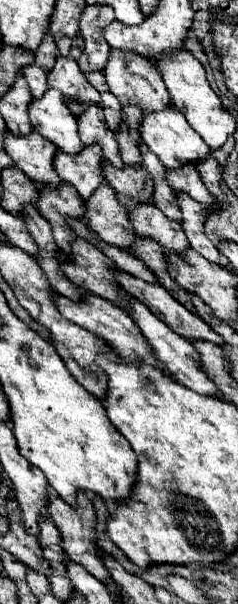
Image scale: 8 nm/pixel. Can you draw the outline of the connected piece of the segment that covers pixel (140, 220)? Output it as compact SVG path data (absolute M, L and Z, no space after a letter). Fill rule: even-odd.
M141 205L141 209L131 209L129 221L133 221L133 229L137 229L137 235L151 237L169 251L183 253L185 249L189 249L189 241L181 225L165 217L155 205Z

